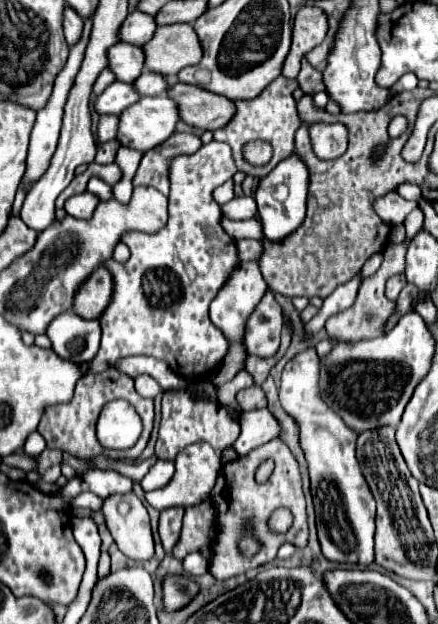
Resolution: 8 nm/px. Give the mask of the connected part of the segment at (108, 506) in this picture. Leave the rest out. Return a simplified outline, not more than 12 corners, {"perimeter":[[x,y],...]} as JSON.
{"perimeter":[[135,493],[101,507],[129,559],[153,557],[149,513]]}

